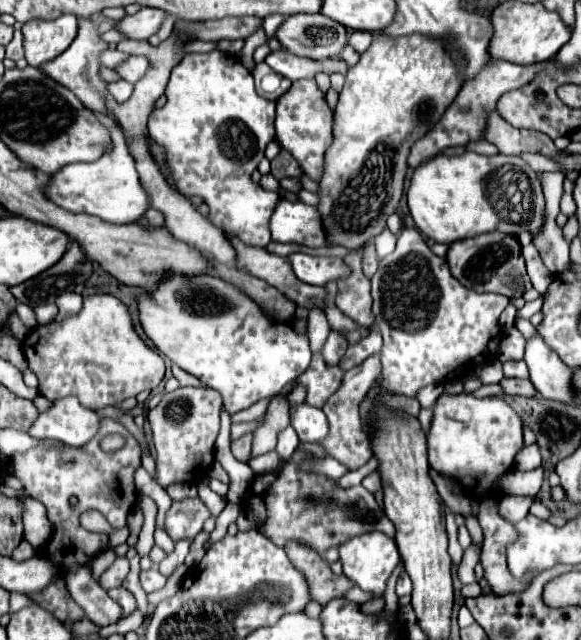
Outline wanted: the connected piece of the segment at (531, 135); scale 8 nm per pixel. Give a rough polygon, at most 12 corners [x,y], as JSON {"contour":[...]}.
{"contour":[[498,113],[490,115],[486,141],[500,153],[528,151],[556,157],[548,135],[516,129]]}

